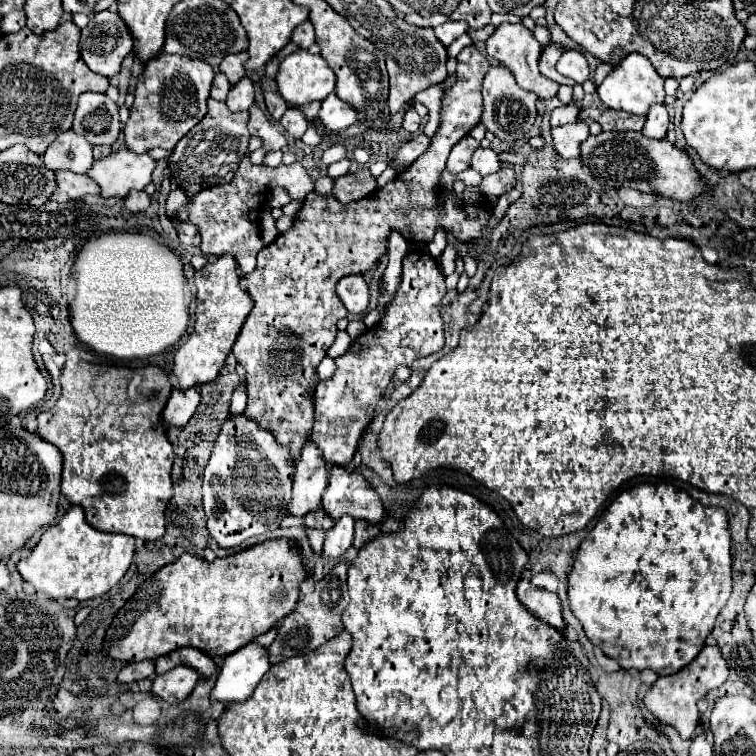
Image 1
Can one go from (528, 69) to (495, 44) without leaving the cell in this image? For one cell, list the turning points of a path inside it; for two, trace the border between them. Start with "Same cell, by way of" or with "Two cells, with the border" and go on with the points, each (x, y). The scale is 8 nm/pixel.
Same cell, by way of (505, 48)

